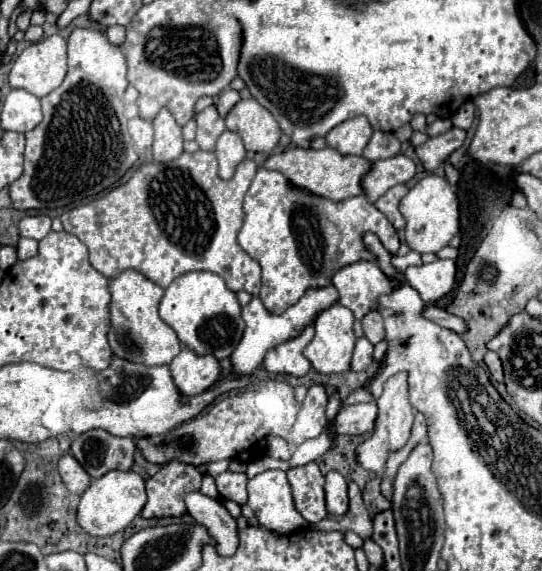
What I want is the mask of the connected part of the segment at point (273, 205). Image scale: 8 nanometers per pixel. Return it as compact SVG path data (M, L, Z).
M259 168L251 188L245 194L243 202L243 226L237 234L239 246L259 262L263 270L263 284L259 298L265 304L265 308L273 314L285 312L285 308L297 304L301 296L307 290L313 288L325 288L331 284L331 278L337 270L343 266L361 262L361 260L373 260L377 262L377 256L369 252L369 248L363 242L365 232L375 232L375 236L383 242L385 250L395 256L399 250L399 236L397 230L389 224L389 220L373 206L365 196L355 198L363 200L355 212L359 214L361 222L353 226L353 238L343 238L343 230L339 224L329 220L329 214L325 212L329 204L333 204L329 198L317 196L305 188L293 186L281 172Z

